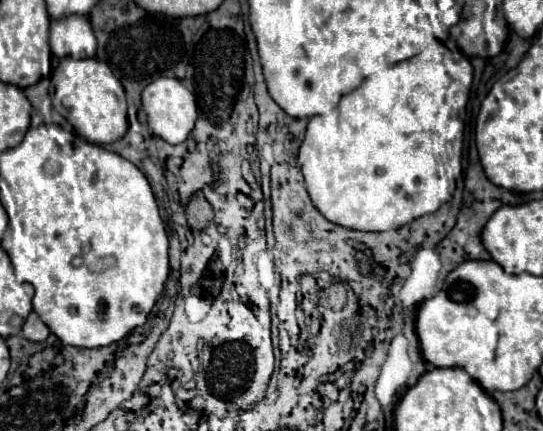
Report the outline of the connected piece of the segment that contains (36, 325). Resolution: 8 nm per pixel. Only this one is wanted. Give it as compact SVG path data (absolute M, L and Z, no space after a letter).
M32 311L28 315L28 319L24 321L24 327L22 327L22 335L28 339L28 341L44 341L48 335L50 335L50 329L42 323L42 319Z

